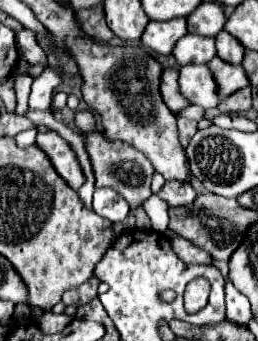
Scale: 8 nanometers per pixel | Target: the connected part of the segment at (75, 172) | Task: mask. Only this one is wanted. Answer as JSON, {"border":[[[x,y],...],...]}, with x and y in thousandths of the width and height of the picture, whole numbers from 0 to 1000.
{"border":[[[174,387],[143,399],[143,422],[159,422],[159,440],[174,440],[174,452],[198,463],[198,481],[213,487],[221,510],[252,534],[267,534],[275,551],[306,557],[329,534],[329,516],[267,416],[221,387]]]}

